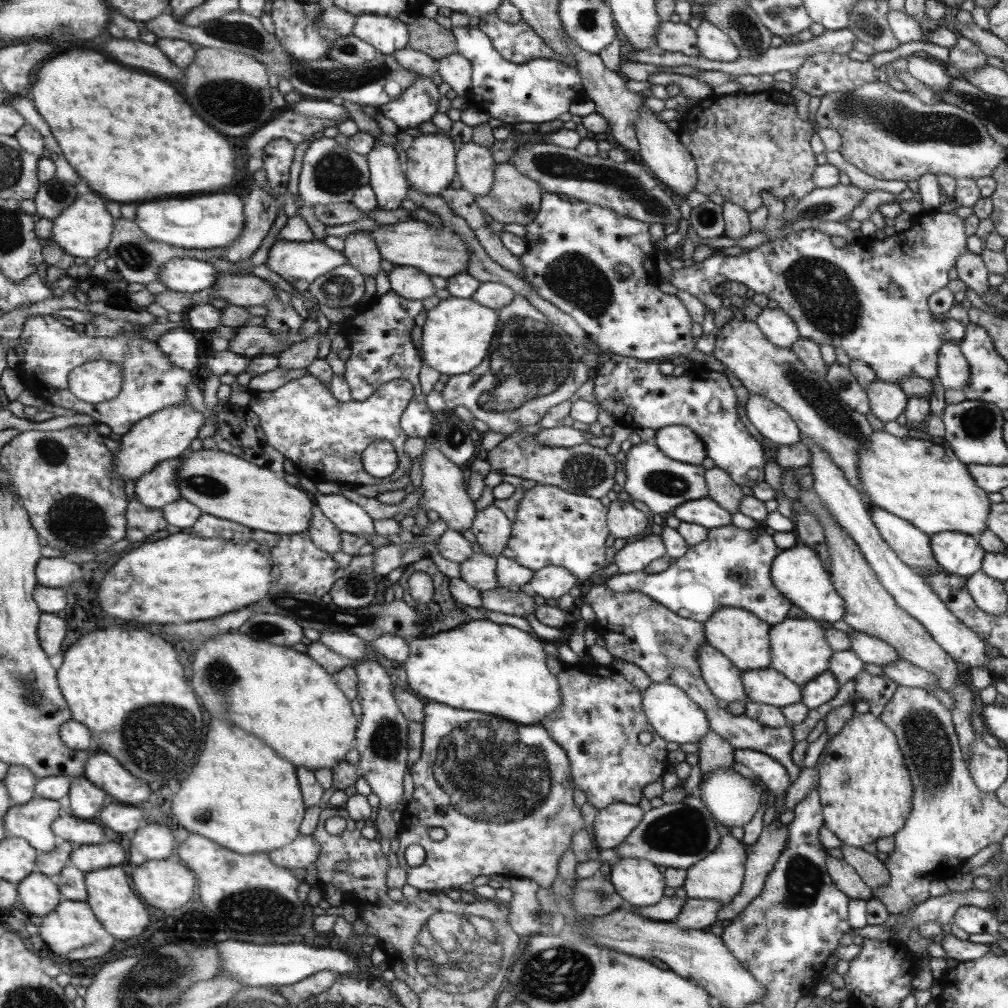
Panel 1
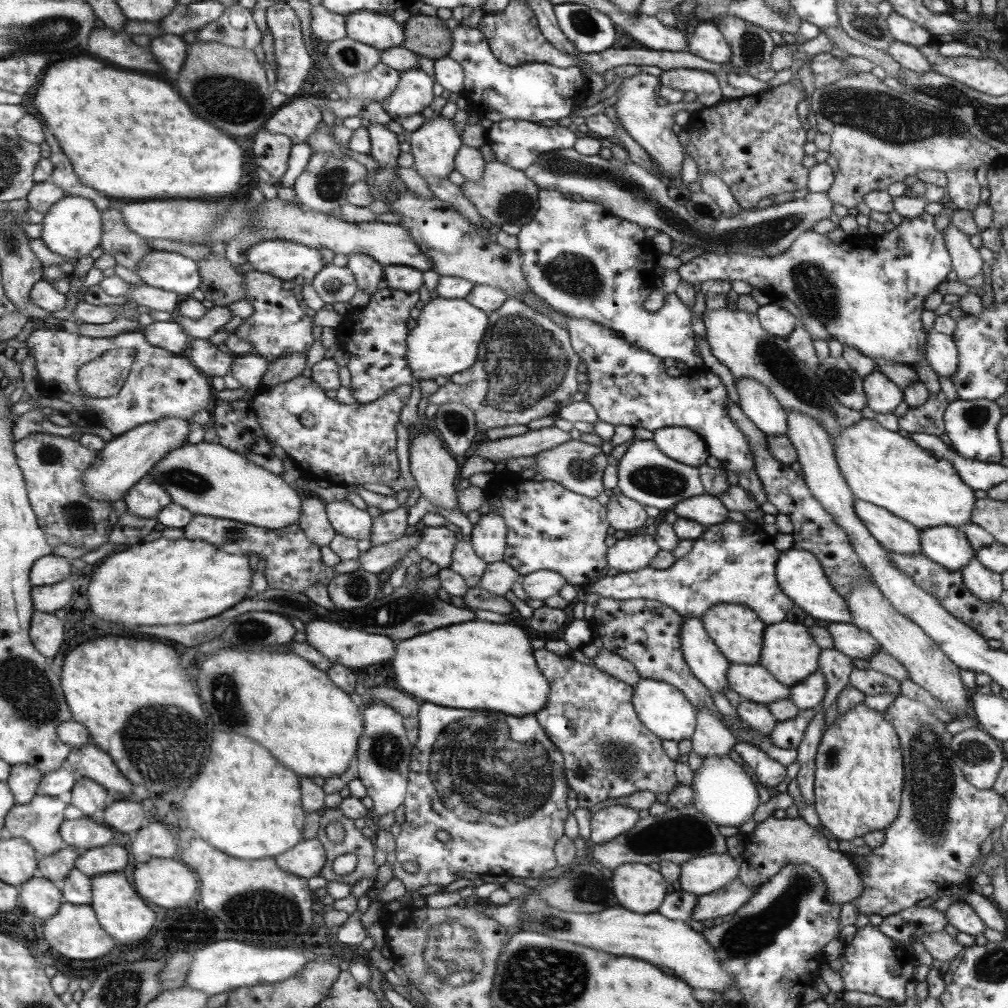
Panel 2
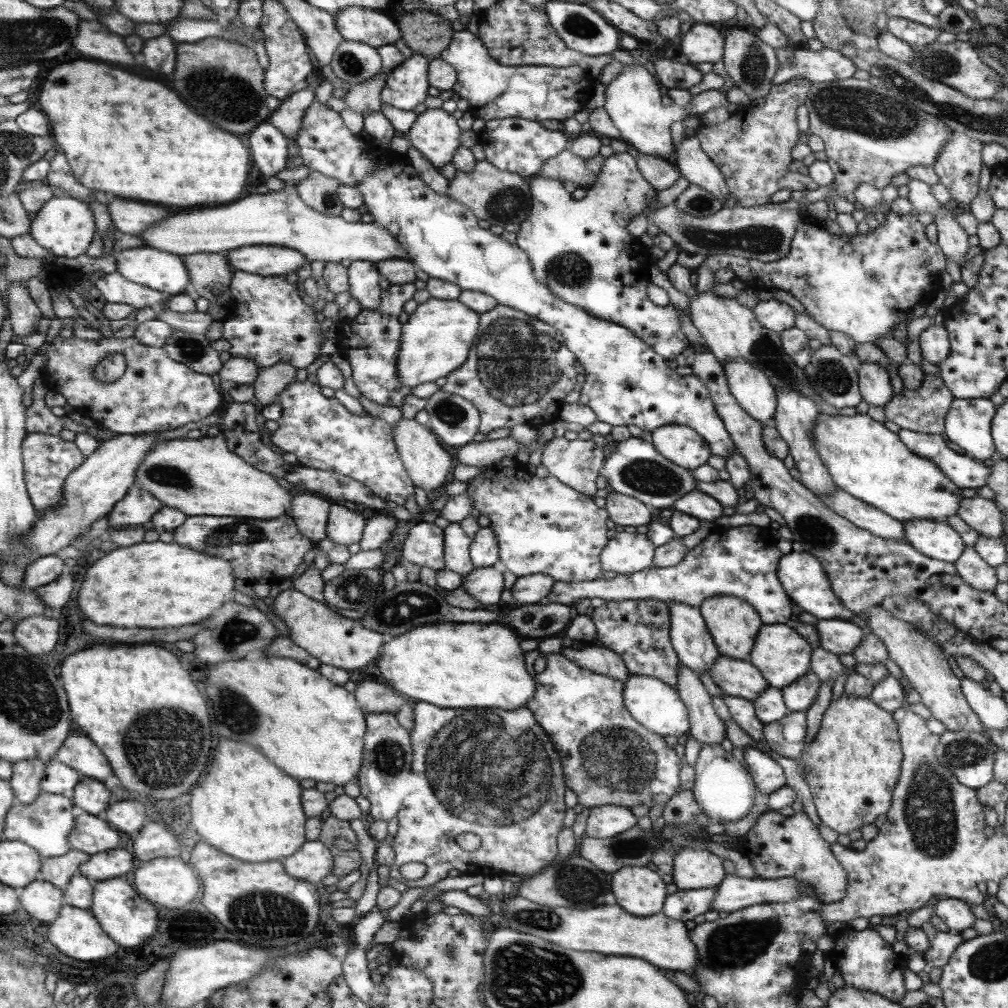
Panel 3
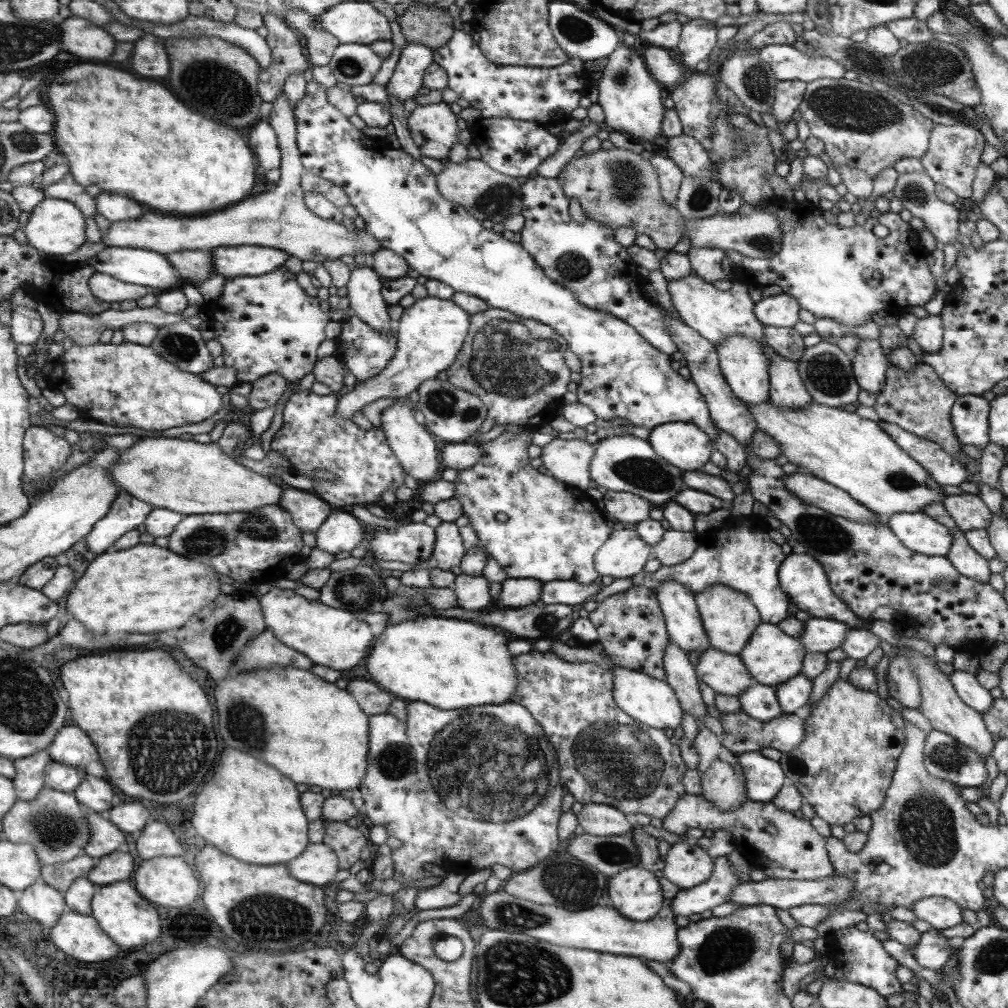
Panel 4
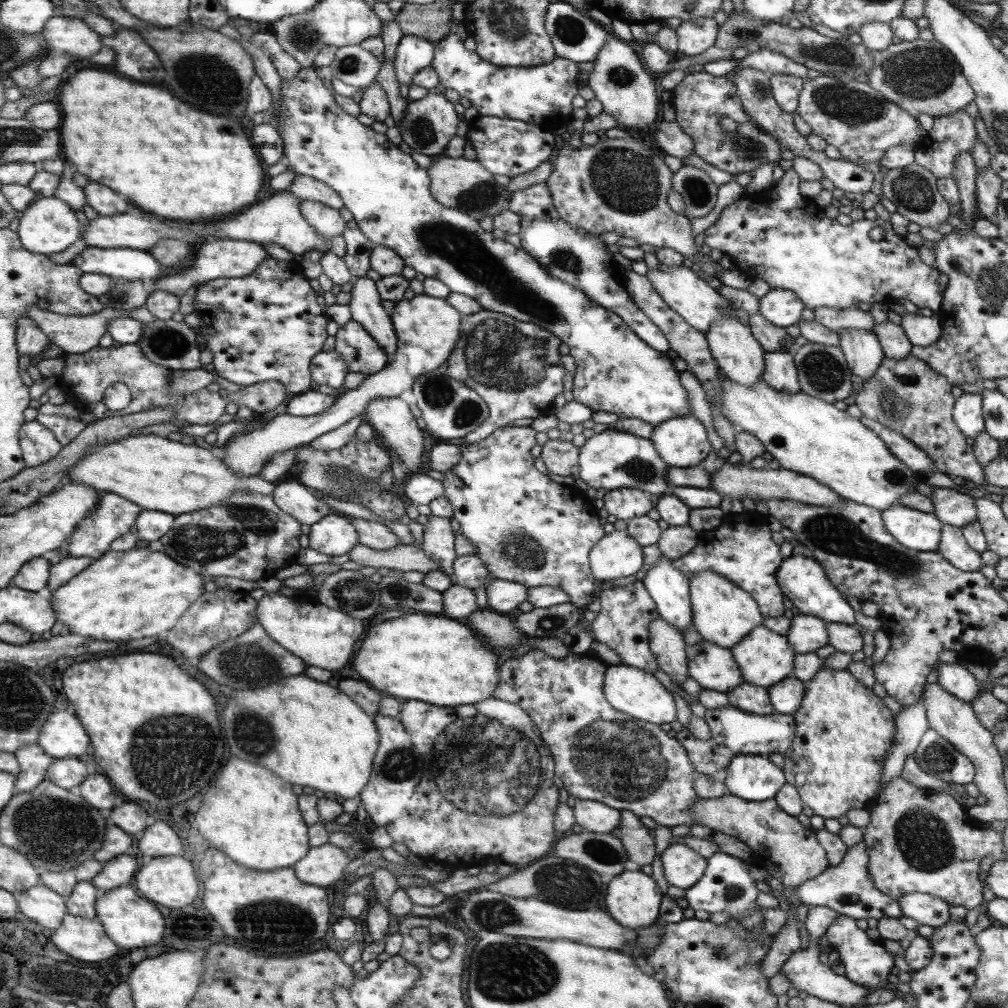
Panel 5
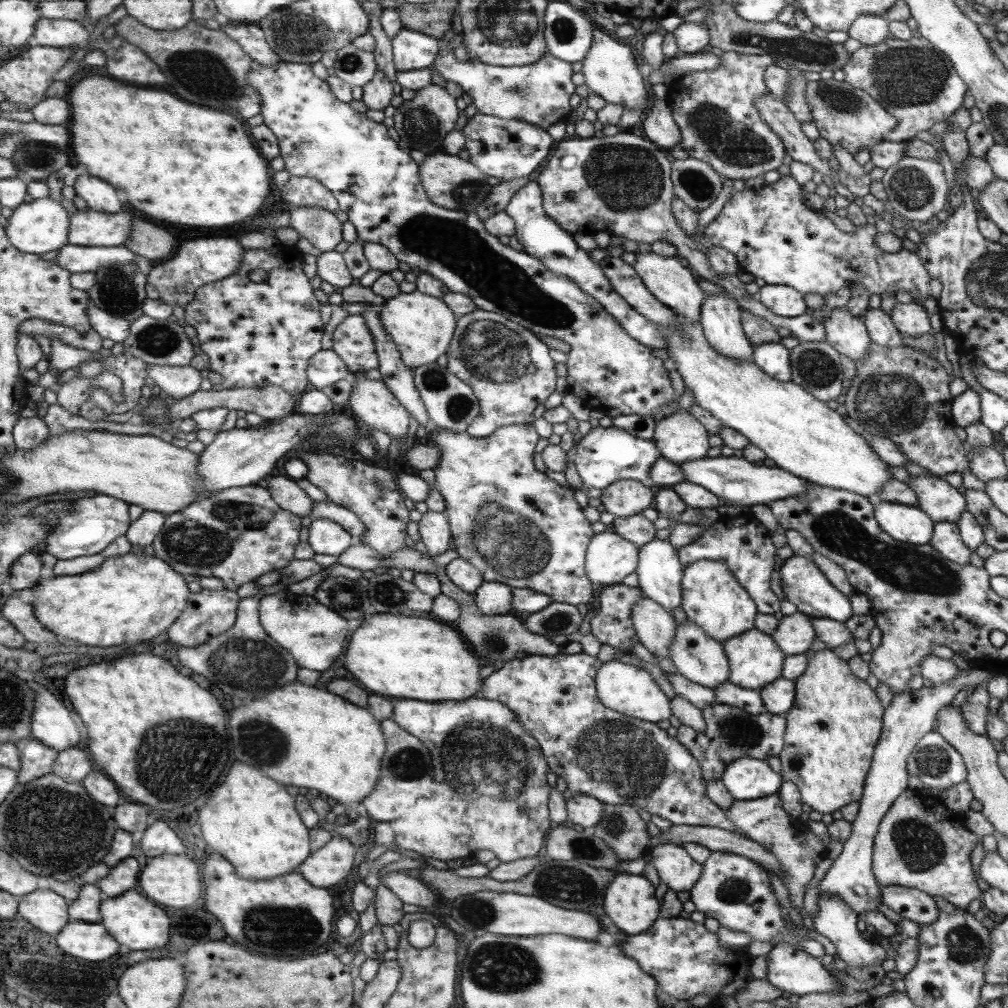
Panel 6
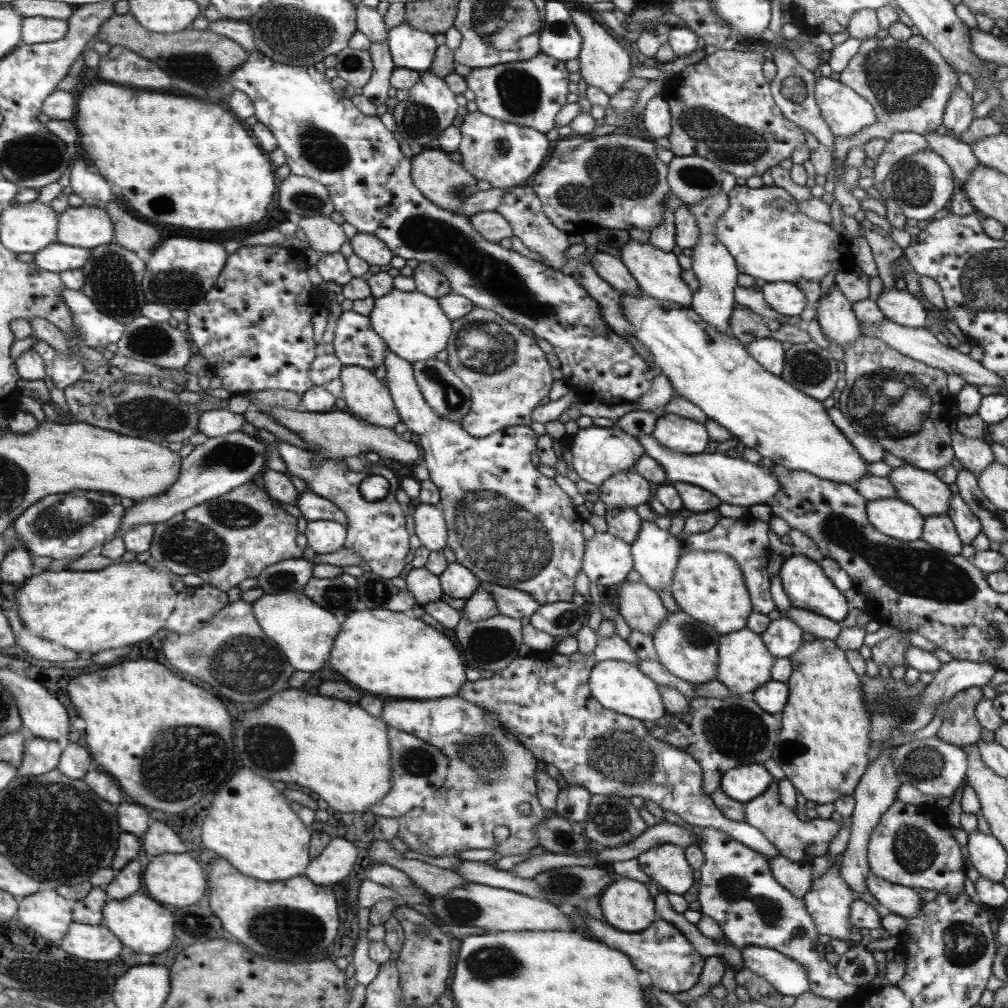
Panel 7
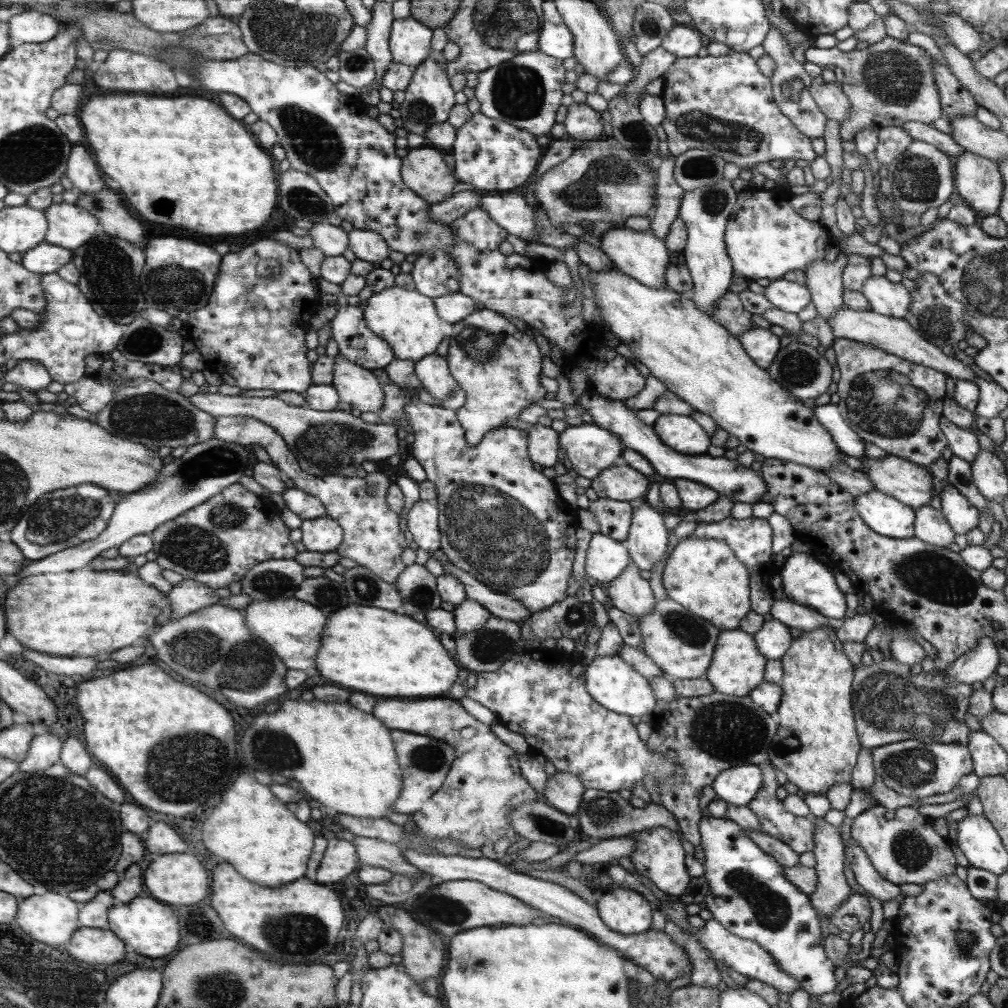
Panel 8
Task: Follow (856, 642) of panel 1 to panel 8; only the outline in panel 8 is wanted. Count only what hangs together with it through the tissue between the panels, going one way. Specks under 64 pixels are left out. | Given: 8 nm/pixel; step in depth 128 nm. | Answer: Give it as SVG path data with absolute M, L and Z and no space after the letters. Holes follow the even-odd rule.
M775 619L765 621L762 627L751 635L754 637L756 647L767 660L779 660L793 640L787 625Z

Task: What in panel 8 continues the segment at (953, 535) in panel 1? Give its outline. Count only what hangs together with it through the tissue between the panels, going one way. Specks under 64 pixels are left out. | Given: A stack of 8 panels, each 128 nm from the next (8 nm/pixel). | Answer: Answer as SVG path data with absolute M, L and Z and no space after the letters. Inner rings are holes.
M871 489L855 497L861 520L879 536L894 539L914 536L915 511L895 497Z

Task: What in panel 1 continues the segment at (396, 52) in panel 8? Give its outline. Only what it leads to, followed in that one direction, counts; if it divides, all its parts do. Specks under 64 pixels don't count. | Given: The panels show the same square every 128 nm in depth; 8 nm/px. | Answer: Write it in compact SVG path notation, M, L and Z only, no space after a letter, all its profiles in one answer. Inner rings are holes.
M419 76L410 82L397 100L381 105L378 110L383 116L391 119L399 129L417 128L418 124L430 122L430 118L435 114L435 108L437 108L437 100L439 100L439 94L437 94L435 84L431 82L431 78Z

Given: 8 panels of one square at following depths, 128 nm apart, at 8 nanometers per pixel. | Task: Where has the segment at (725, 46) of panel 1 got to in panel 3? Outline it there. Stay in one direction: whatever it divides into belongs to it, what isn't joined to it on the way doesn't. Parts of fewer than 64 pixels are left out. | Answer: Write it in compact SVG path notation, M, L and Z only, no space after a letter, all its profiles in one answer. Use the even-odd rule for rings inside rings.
M694 22L690 28L680 34L679 39L680 59L696 66L700 62L710 62L711 64L723 59L724 40L717 29L704 22Z

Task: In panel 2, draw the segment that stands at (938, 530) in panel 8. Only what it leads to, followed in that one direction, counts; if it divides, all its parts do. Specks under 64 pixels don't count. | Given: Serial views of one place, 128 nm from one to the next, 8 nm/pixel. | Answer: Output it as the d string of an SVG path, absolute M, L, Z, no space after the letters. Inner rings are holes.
M973 558L967 566L961 570L964 584L968 587L969 592L973 593L979 600L986 603L997 603L999 594L1001 594L1001 580L999 573L993 574L989 569Z

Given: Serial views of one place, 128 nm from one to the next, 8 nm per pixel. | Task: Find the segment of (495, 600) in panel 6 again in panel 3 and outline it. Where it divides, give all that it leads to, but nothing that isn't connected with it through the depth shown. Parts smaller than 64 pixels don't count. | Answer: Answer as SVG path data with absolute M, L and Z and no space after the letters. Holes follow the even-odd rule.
M539 573L516 578L510 588L511 596L518 606L538 603L551 590L553 581L550 576Z

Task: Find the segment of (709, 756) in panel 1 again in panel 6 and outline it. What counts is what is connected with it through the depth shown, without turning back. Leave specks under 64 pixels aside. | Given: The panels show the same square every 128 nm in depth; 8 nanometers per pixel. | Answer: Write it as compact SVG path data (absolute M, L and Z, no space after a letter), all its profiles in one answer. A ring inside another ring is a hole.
M643 594L631 610L631 621L638 641L650 653L668 658L668 646L676 627L668 610Z

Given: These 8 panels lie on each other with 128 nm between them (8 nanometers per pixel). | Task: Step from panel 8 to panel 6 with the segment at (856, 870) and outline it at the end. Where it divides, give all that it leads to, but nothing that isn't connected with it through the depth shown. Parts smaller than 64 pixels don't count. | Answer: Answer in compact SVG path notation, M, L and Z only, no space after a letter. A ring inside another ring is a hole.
M893 885L880 886L879 892L881 902L902 918L922 925L933 923L939 918L939 909L932 896L926 892Z

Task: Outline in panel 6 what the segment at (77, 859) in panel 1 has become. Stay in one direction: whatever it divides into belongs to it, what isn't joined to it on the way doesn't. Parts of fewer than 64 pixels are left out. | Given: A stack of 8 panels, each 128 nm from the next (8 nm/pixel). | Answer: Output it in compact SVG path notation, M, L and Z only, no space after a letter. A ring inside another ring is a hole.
M125 858L112 869L107 878L98 882L98 887L108 896L121 896L125 891L137 888L139 868L135 858Z

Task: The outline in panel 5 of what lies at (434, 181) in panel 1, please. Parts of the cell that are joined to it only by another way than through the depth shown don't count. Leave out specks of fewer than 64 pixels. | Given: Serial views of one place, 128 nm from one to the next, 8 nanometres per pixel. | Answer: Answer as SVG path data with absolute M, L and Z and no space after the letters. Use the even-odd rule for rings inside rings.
M427 91L425 96L405 105L403 116L395 124L402 138L402 144L411 152L419 152L430 158L442 156L449 140L455 134L459 118L455 118L453 102L443 93Z

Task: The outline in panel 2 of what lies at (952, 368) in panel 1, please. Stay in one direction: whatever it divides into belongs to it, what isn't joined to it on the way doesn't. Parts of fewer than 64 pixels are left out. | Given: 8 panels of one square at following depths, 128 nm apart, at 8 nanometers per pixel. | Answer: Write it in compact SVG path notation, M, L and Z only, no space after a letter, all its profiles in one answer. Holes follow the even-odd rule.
M931 330L926 343L924 358L939 376L949 378L955 374L958 363L956 342L952 340L952 336L938 334Z

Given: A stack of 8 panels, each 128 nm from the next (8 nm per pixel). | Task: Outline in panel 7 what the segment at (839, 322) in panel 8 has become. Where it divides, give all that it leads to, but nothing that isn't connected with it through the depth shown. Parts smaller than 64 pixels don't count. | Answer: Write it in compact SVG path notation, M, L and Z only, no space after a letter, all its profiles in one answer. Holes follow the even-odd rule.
M883 319L878 323L875 323L875 326L863 326L863 323L859 322L861 326L861 335L865 337L873 337L875 339L879 339L885 342L885 345L889 346L889 348L896 349L897 352L903 353L907 357L912 357L913 360L921 361L923 364L929 365L931 368L943 369L946 374L957 374L959 378L963 378L967 385L973 386L999 386L1002 382L1001 378L997 375L993 374L993 372L989 372L980 361L975 361L969 358L969 355L962 354L957 351L954 344L949 344L947 346L942 346L938 343L938 341L934 338L929 330L921 328L909 328L905 326L899 326L899 324L891 322L890 320Z

